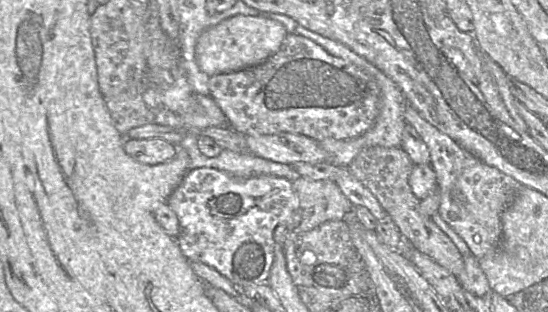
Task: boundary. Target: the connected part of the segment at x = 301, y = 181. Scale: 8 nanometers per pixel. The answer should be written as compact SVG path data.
M298 177L292 181L292 187L298 197L298 206L289 219L274 230L276 246L283 246L296 235L310 231L324 222L341 220L351 216L354 209L351 202L344 196L338 185L332 180L310 180Z

